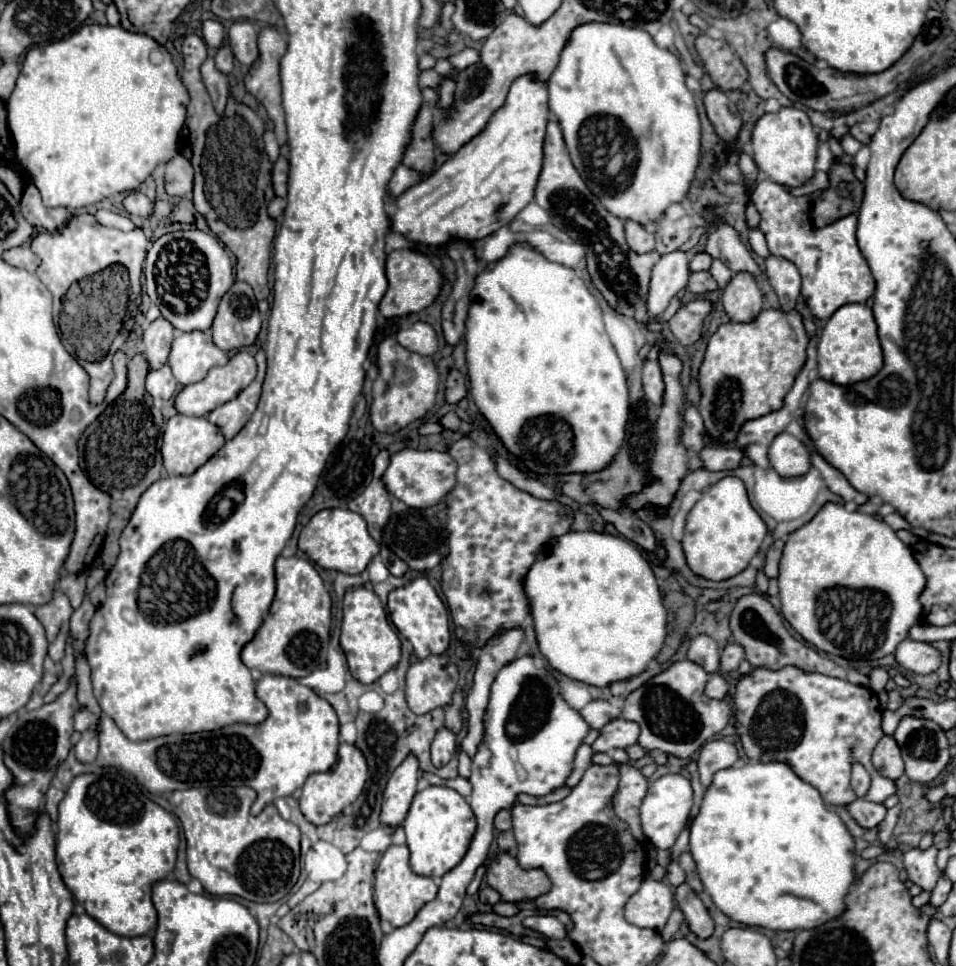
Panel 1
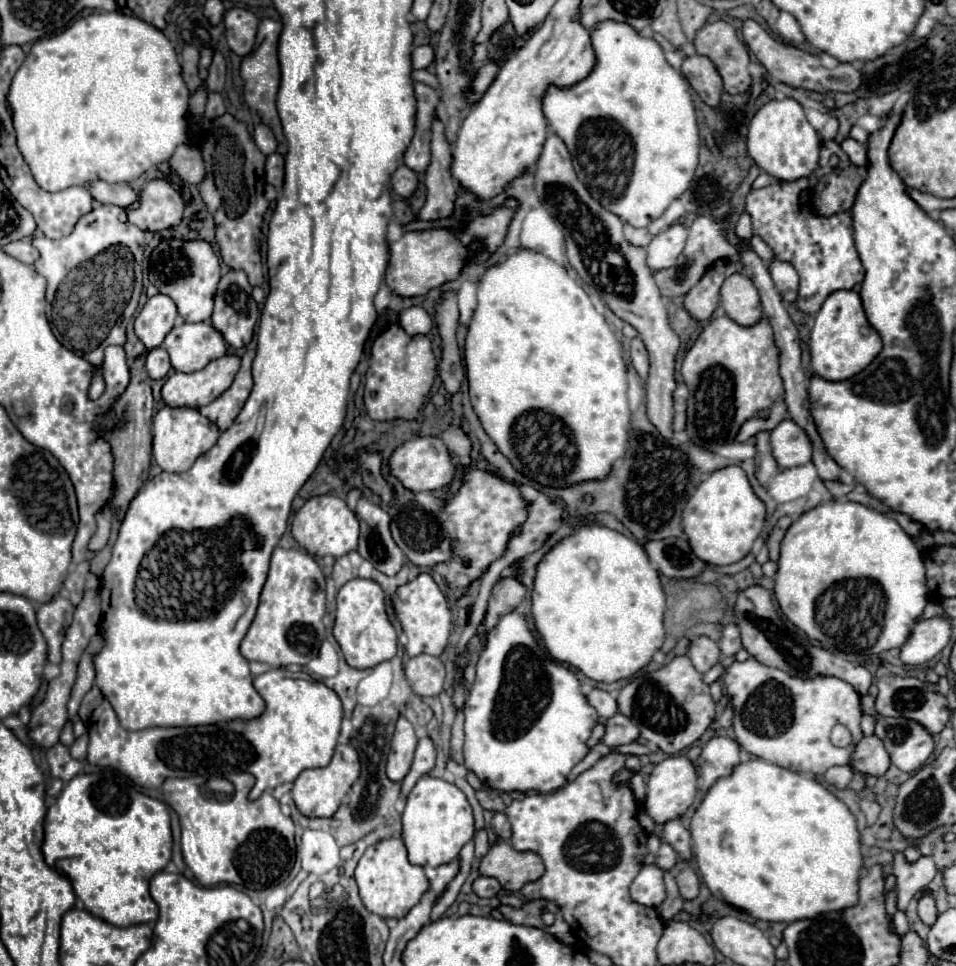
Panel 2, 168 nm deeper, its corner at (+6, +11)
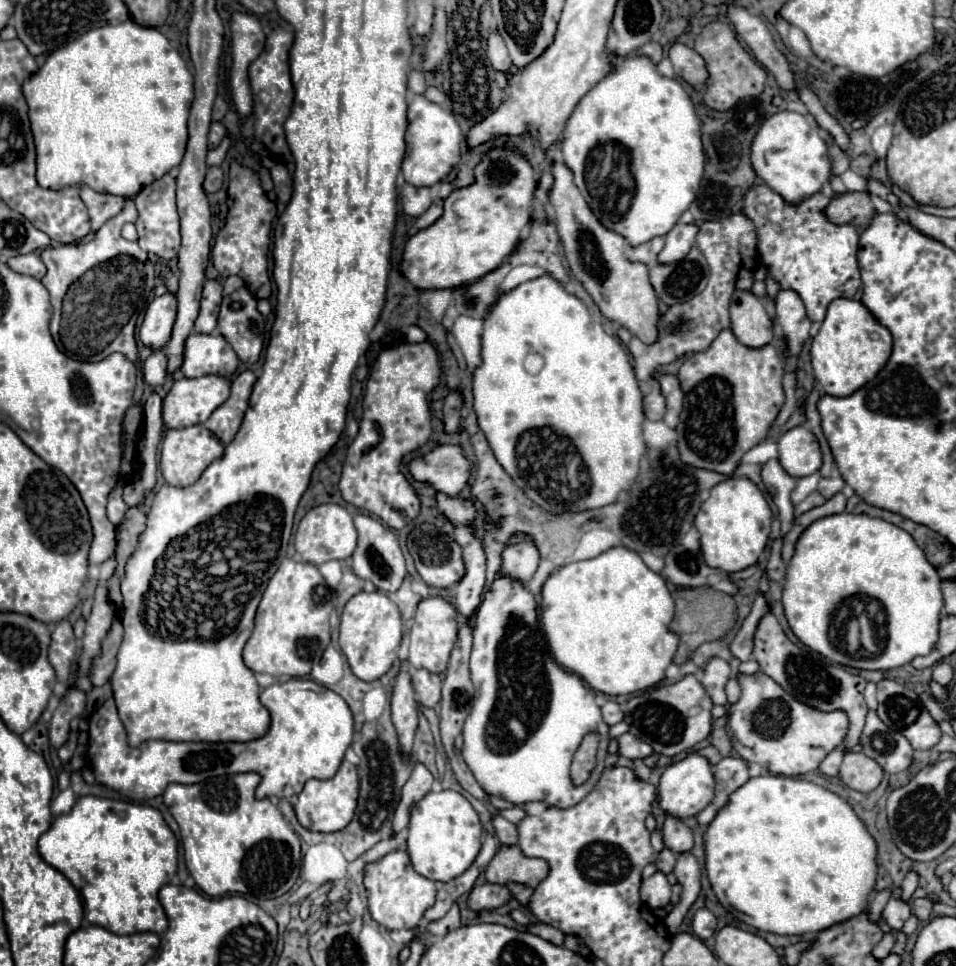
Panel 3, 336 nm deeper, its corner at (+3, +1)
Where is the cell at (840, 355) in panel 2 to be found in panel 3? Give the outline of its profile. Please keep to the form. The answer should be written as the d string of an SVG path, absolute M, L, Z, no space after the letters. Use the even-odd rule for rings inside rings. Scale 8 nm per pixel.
M836 298L830 302L820 332L812 340L812 368L814 376L830 396L850 396L872 380L888 362L892 354L892 336L872 312L858 300Z

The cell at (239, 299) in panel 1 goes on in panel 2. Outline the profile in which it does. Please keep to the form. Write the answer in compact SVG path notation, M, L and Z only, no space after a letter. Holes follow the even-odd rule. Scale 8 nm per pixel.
M229 270L215 294L215 310L211 324L223 334L225 342L233 348L243 348L253 338L259 310L251 296L251 286L245 272Z

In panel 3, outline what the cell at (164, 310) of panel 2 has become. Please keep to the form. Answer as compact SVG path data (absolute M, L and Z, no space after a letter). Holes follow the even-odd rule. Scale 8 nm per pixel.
M172 292L156 296L150 302L140 326L140 340L152 350L162 350L168 344L176 320L176 304L178 302Z

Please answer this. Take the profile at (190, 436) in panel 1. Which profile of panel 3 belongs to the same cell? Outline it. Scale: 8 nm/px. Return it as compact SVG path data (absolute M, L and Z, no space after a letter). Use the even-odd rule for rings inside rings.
M202 424L182 428L182 430L166 430L162 438L159 471L170 486L184 488L184 486L194 484L200 478L200 474L210 466L210 462L222 456L222 452L224 452L224 444Z

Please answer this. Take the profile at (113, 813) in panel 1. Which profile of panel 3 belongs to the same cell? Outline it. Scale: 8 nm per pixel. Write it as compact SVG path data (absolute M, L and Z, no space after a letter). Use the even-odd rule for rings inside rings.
M82 796L76 800L70 814L54 818L50 830L46 830L38 840L38 852L80 892L86 908L86 920L90 924L104 926L116 934L166 932L168 920L158 900L158 890L176 874L176 836L156 808L98 796Z

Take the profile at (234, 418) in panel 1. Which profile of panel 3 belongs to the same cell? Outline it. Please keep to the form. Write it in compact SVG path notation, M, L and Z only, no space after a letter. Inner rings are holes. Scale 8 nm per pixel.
M250 370L232 378L230 398L222 406L218 406L212 412L212 416L204 422L204 426L224 444L232 442L232 438L236 436L236 432L242 424L242 418L244 418L244 412L248 408L248 398L252 394L254 382L256 382L256 376Z

